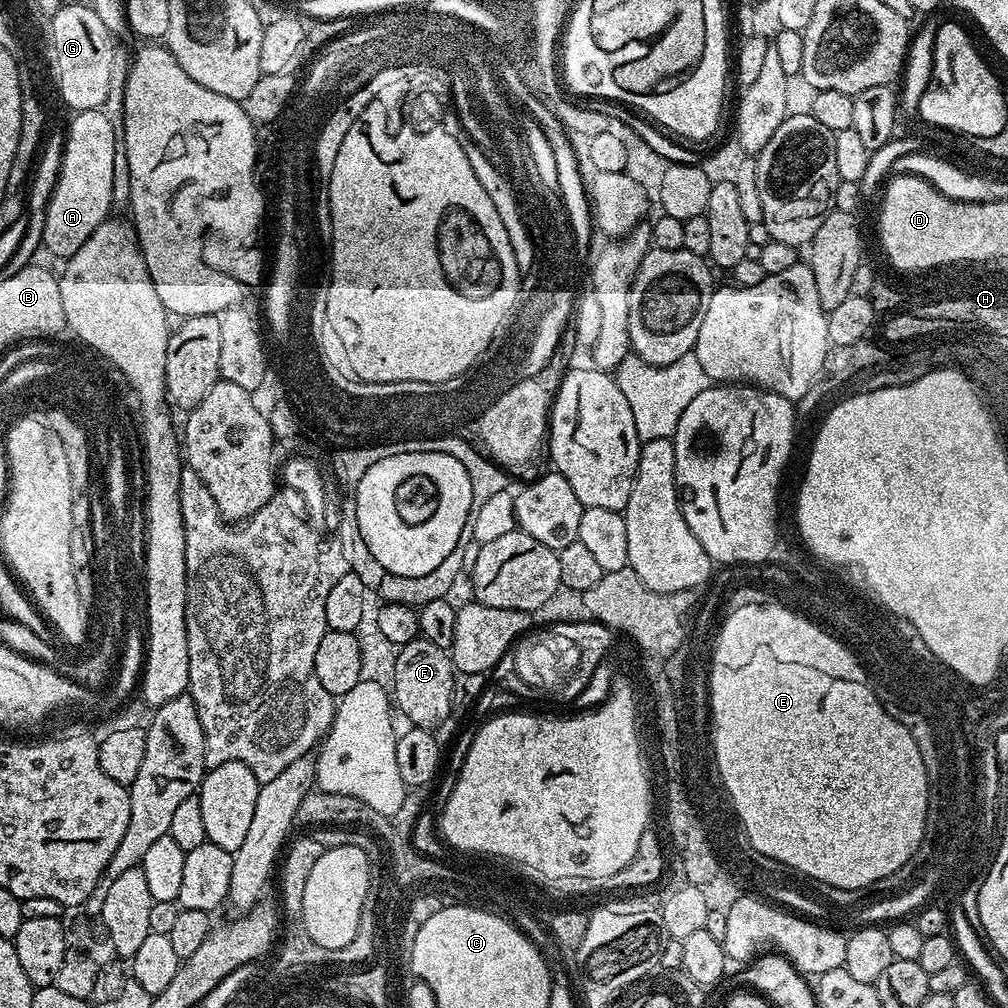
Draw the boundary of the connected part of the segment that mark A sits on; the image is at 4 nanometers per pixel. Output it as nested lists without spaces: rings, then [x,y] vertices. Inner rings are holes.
[[[99,108],[75,113],[68,124],[68,137],[64,140],[64,156],[59,157],[60,174],[56,189],[48,199],[44,223],[45,249],[49,248],[59,258],[74,253],[98,230],[103,220],[109,219],[111,191],[113,189],[114,135],[106,114]]]

